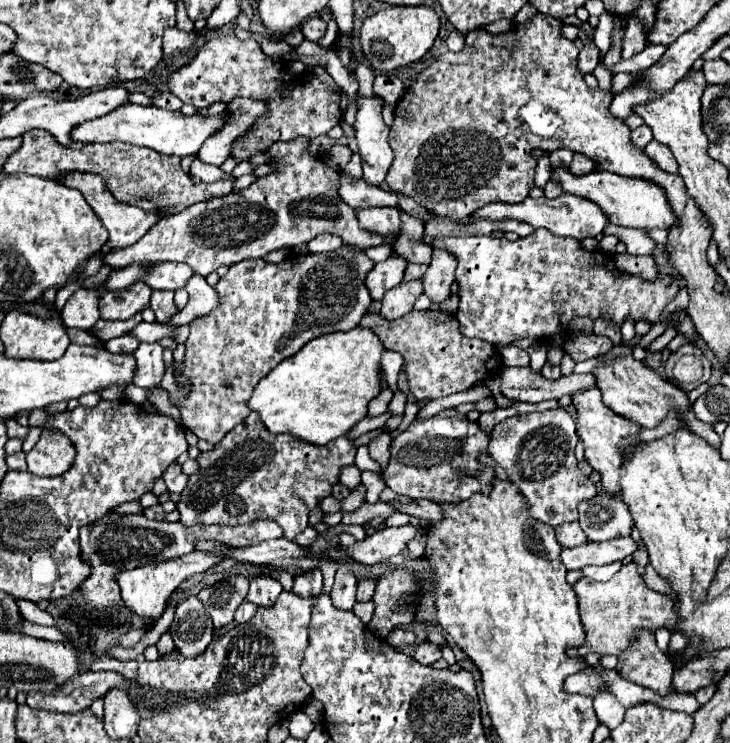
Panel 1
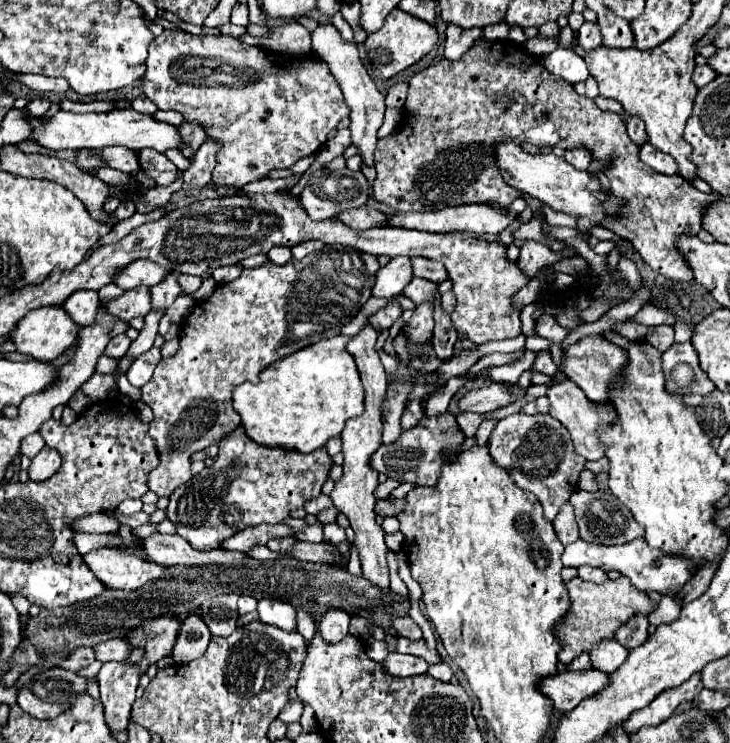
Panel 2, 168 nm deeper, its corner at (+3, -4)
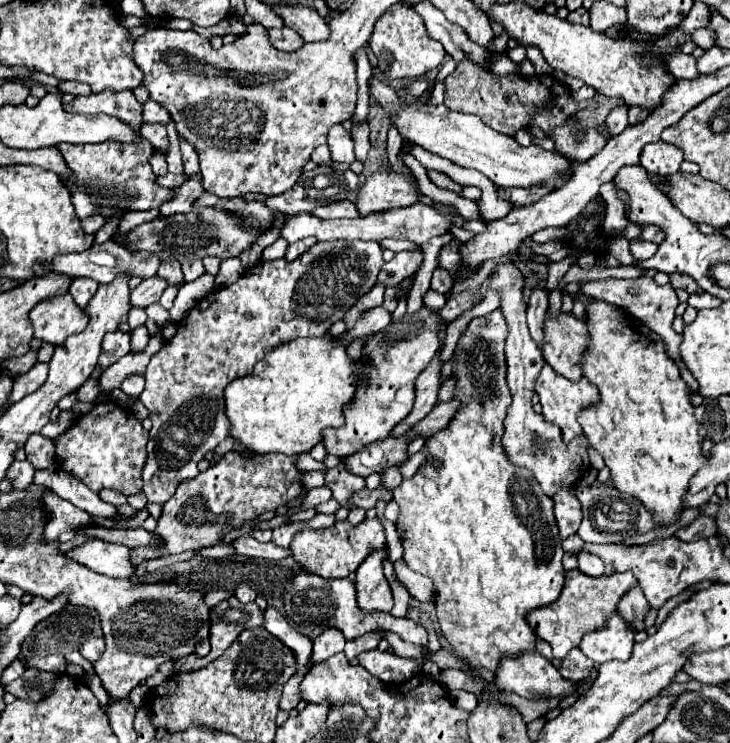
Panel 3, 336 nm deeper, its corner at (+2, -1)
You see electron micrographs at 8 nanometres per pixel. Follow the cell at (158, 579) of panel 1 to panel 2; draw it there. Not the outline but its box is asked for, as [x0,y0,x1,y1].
[83,548,163,590]

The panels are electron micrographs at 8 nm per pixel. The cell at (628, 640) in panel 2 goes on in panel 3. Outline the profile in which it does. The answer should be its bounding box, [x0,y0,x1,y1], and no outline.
[618,585,650,631]

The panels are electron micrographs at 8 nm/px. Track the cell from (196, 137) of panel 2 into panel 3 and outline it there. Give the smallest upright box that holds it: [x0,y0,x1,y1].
[178,137,198,175]

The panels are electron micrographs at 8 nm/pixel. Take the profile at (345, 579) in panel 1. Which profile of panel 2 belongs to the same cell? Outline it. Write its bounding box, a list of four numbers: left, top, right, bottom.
[319,610,349,644]

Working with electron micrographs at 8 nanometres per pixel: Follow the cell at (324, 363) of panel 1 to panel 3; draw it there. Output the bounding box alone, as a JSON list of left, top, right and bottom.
[226,333,358,455]

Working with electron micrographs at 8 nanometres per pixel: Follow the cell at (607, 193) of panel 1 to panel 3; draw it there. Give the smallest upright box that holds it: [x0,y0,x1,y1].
[370,77,572,189]

